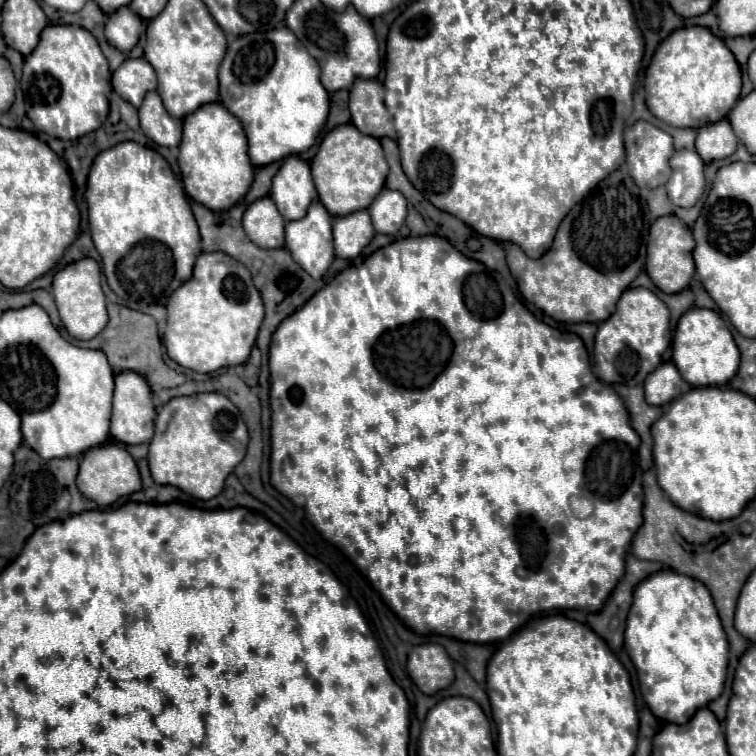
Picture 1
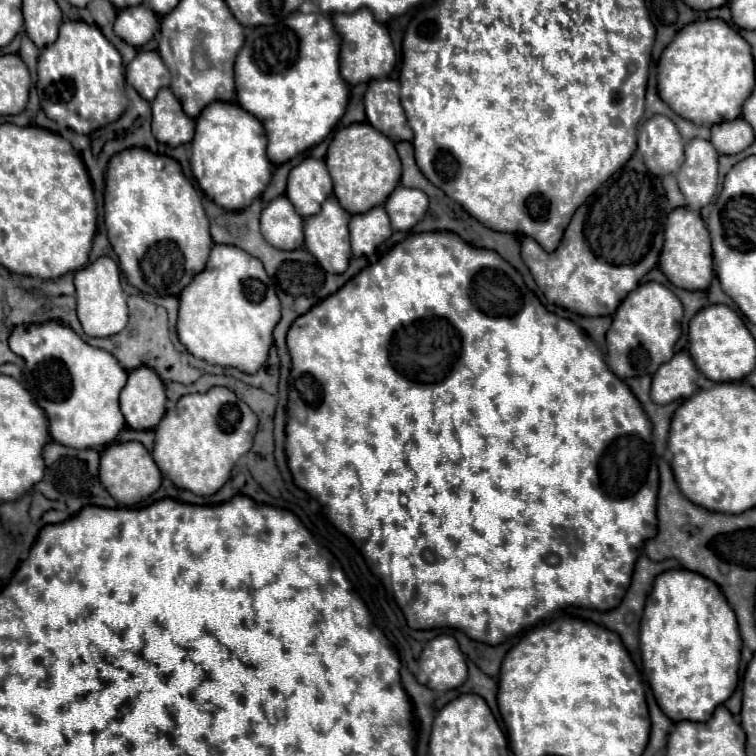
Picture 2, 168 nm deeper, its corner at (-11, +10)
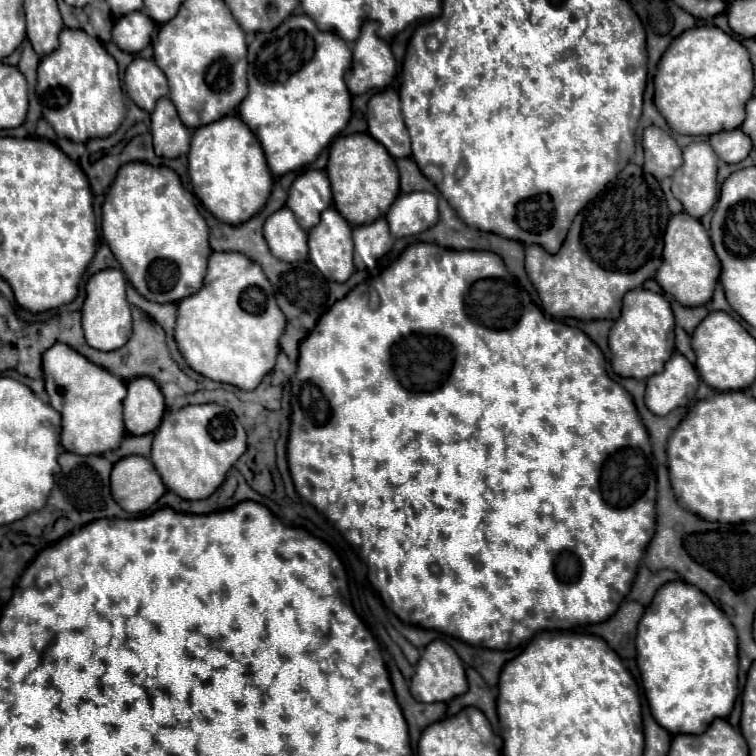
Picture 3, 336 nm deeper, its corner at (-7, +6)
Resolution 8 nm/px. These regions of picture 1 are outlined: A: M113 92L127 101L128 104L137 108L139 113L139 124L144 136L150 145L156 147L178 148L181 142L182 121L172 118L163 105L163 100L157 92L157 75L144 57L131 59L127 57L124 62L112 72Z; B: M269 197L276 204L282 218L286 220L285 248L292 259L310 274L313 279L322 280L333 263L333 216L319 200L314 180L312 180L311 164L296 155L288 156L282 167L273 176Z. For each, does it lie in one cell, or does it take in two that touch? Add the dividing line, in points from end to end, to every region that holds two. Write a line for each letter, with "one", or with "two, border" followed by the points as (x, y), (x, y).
A: two, border (156, 90), (150, 90), (143, 97), (140, 106), (137, 108)
B: two, border (318, 198), (309, 205), (301, 218), (286, 222)

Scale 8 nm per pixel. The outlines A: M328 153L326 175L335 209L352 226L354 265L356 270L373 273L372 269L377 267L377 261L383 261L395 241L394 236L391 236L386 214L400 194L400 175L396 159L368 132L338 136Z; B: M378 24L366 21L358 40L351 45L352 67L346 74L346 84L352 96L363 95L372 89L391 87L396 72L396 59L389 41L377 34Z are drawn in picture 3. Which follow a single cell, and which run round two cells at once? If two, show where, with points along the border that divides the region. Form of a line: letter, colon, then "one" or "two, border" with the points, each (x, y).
A: two, border (385, 218), (380, 217), (368, 224), (360, 224), (352, 228)
B: one

